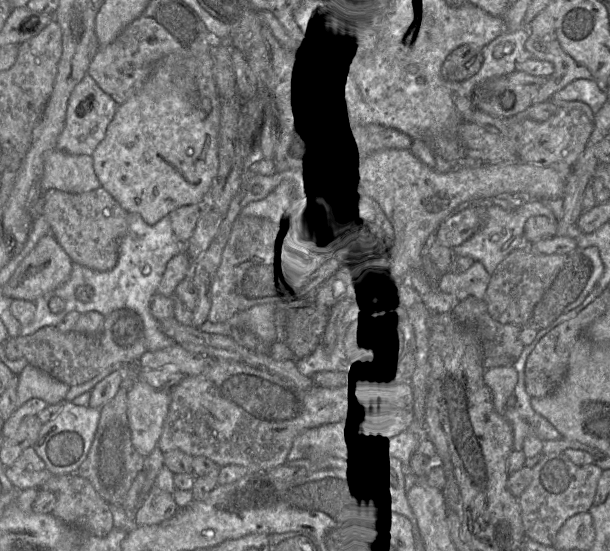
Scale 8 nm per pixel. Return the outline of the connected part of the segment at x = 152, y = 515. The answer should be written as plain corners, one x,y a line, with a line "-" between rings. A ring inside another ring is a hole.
154,485
136,511
134,522
136,526
159,524
173,517
178,510
172,494

